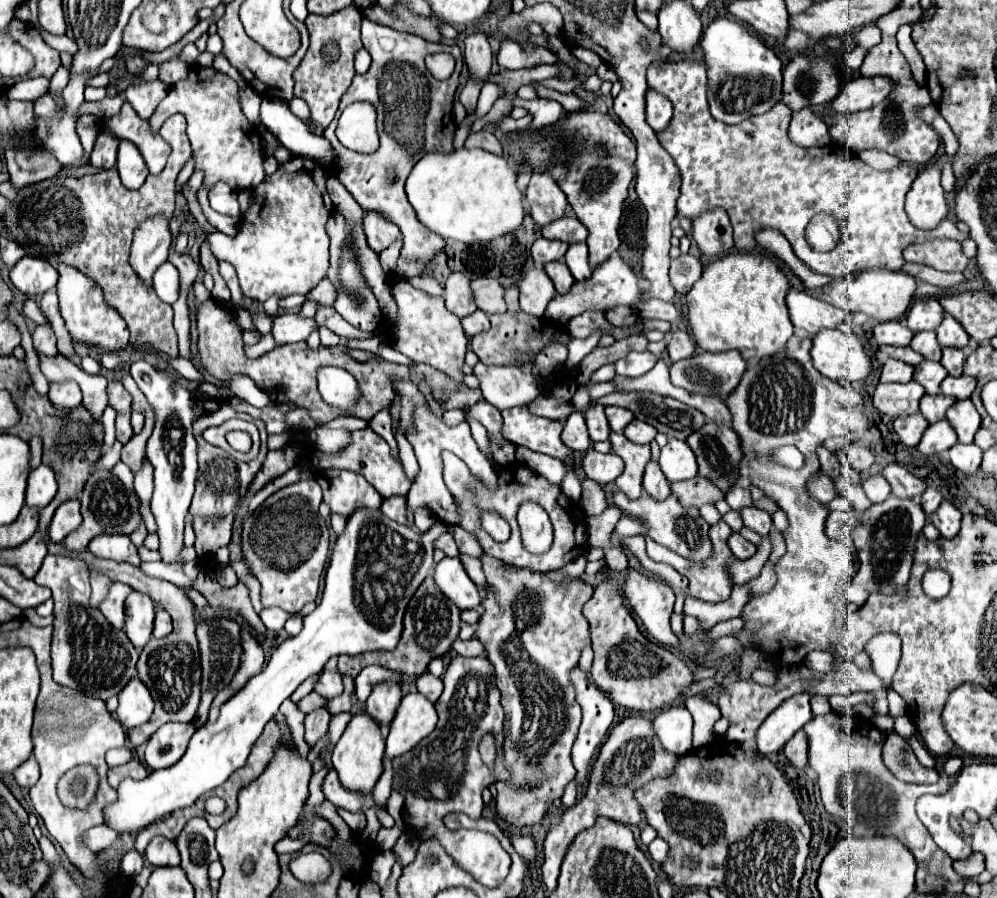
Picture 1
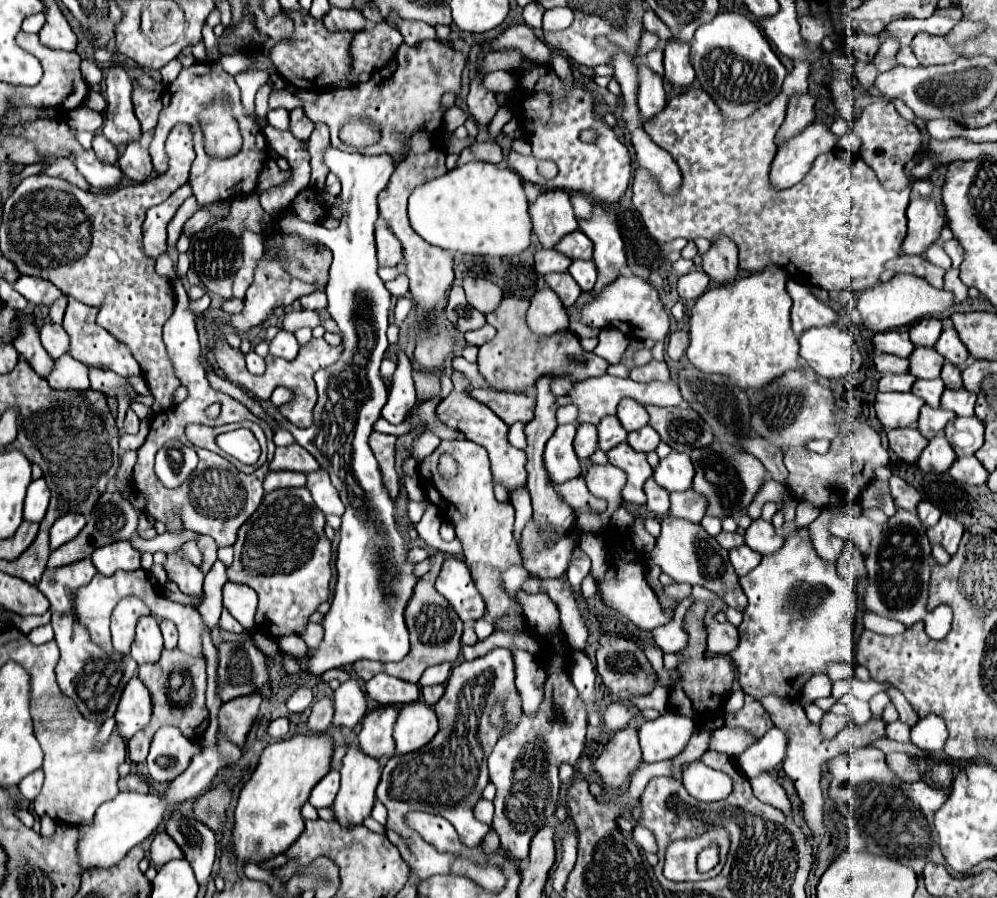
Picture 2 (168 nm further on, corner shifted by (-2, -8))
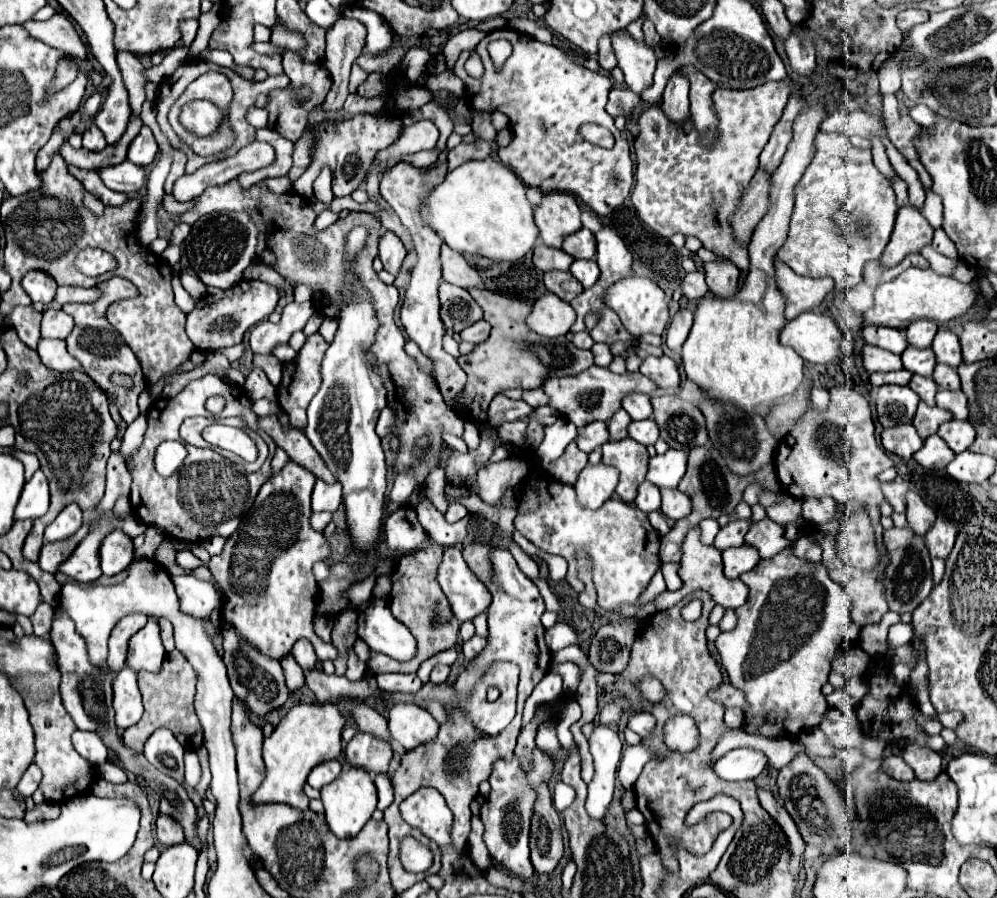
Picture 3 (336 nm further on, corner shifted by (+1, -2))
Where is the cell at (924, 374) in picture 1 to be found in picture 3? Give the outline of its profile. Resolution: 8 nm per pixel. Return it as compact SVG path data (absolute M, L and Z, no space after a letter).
M914 374L908 386L910 386L910 388L912 388L912 390L914 390L926 404L930 404L930 406L936 404L936 402L934 402L934 396L936 396L936 392L938 392L938 386L936 386L936 382L934 382L932 378Z

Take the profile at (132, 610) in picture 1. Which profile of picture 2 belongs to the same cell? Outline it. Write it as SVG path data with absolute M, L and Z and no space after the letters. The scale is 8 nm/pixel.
M141 616L137 622L133 646L131 646L131 658L137 664L157 662L157 658L161 656L161 650L163 650L163 638L161 638L157 620L153 616Z

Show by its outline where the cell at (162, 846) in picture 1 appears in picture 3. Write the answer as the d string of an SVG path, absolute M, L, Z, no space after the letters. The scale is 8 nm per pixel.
M166 814L158 816L158 820L156 820L156 834L158 834L158 840L166 848L184 842L184 830L182 830L182 826L172 816L166 816Z

